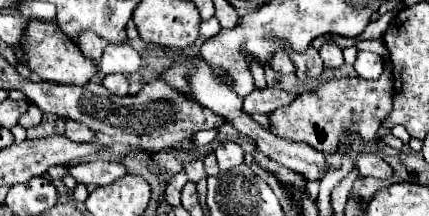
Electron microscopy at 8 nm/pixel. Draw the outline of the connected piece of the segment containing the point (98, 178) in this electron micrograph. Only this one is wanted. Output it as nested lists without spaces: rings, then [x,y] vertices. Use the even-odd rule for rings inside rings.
[[[88,161],[80,165],[70,167],[70,175],[78,181],[84,183],[86,187],[100,187],[108,185],[120,177],[126,175],[126,169],[122,163],[108,163],[108,161]]]

